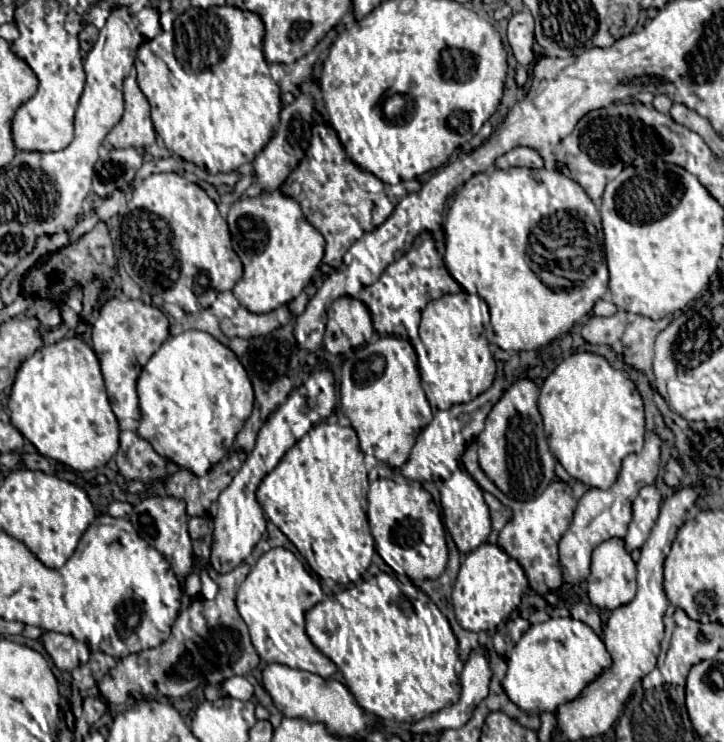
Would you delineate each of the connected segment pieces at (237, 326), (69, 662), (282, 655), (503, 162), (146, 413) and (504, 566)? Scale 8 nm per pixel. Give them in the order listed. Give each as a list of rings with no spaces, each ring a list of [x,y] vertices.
[[[239,306],[234,314],[234,318],[224,318],[222,322],[222,332],[228,338],[254,338],[262,336],[280,328],[280,322],[276,320],[276,312],[268,314],[252,314],[246,308]]]
[[[44,632],[42,644],[58,670],[72,672],[74,668],[78,668],[80,664],[84,664],[88,660],[88,648],[84,644],[80,644],[78,640],[74,640],[72,636]]]
[[[272,548],[258,558],[256,566],[242,582],[236,596],[236,606],[250,630],[252,644],[262,660],[266,660],[268,664],[276,662],[318,674],[322,678],[330,678],[336,672],[336,664],[310,642],[305,632],[306,610],[324,598],[320,582],[310,576],[304,564],[290,550]]]
[[[518,146],[514,150],[510,150],[508,154],[500,156],[496,160],[496,168],[510,168],[510,166],[528,166],[528,168],[542,168],[544,160],[542,156],[534,150],[534,148],[526,148],[526,146]]]
[[[188,330],[168,338],[142,368],[136,390],[140,404],[140,420],[136,428],[138,436],[150,442],[162,458],[172,460],[196,476],[204,476],[216,462],[222,460],[222,456],[228,454],[236,434],[242,430],[248,414],[252,414],[254,404],[252,384],[236,354],[200,330]]]
[[[482,544],[480,548],[472,550],[460,566],[452,590],[456,620],[464,630],[470,632],[494,632],[496,626],[520,604],[522,592],[526,590],[528,590],[528,580],[522,566],[514,558],[510,558],[500,546]]]

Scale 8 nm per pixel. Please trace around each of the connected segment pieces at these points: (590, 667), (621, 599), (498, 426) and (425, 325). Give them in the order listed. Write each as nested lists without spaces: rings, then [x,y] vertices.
[[[550,618],[530,626],[508,656],[508,670],[502,688],[508,698],[526,714],[556,712],[560,704],[572,702],[610,666],[604,642],[590,626],[574,618]]]
[[[612,538],[596,546],[592,552],[592,568],[588,576],[588,598],[594,606],[600,610],[616,610],[616,606],[624,606],[624,602],[630,602],[636,594],[636,564],[630,558],[630,554],[624,548],[624,542],[620,538]]]
[[[516,378],[510,384],[492,406],[486,426],[478,434],[476,442],[480,468],[506,496],[514,500],[532,500],[540,496],[556,478],[556,458],[546,444],[542,416],[538,412],[538,386],[530,378]]]
[[[465,290],[457,294],[444,294],[442,298],[428,302],[422,310],[419,336],[423,345],[415,346],[415,351],[422,388],[430,406],[446,410],[452,404],[470,402],[492,386],[496,362],[488,340],[482,334],[489,323],[486,302],[478,294],[469,294]]]

